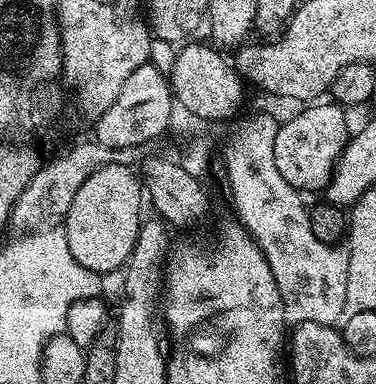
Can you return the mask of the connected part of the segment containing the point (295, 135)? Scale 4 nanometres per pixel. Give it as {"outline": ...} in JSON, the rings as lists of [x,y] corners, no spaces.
{"outline":[[[310,103],[299,108],[302,110],[295,117],[283,120],[276,131],[276,168],[287,183],[292,183],[294,189],[306,195],[317,189],[318,192],[325,190],[346,142],[352,136],[351,130],[346,130],[347,110],[337,103],[320,104]]]}

